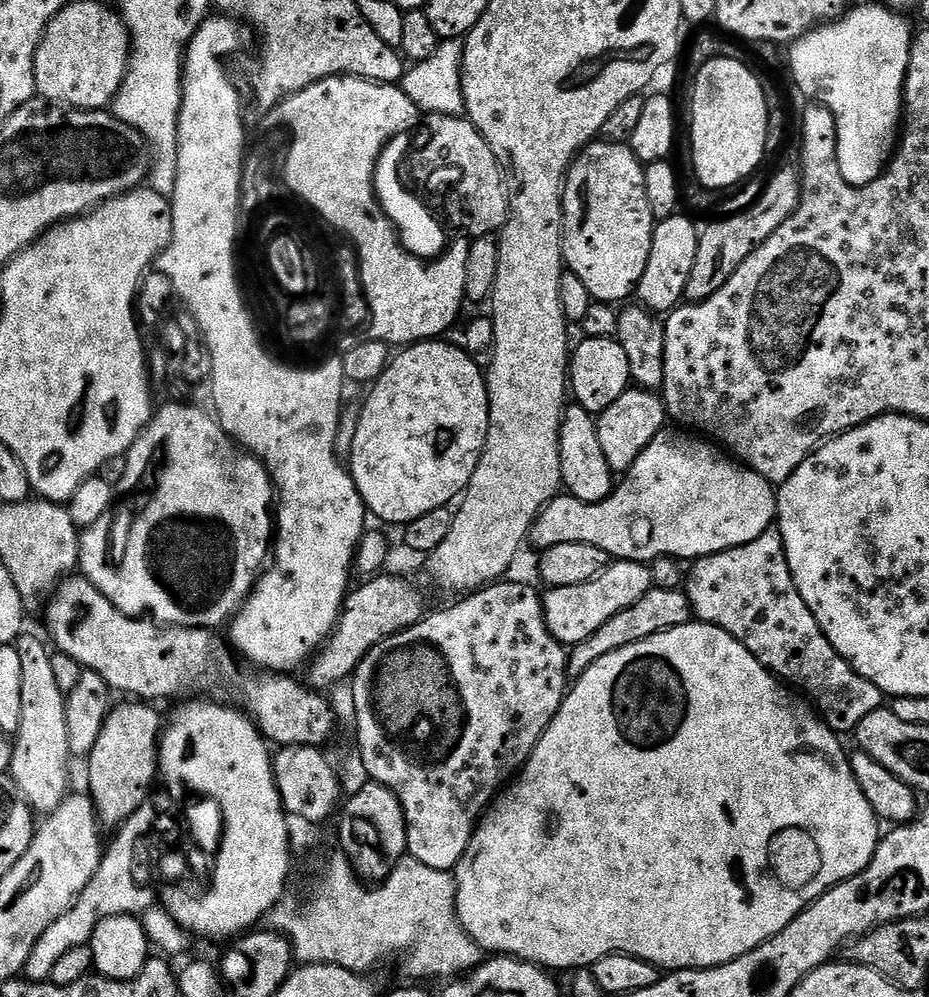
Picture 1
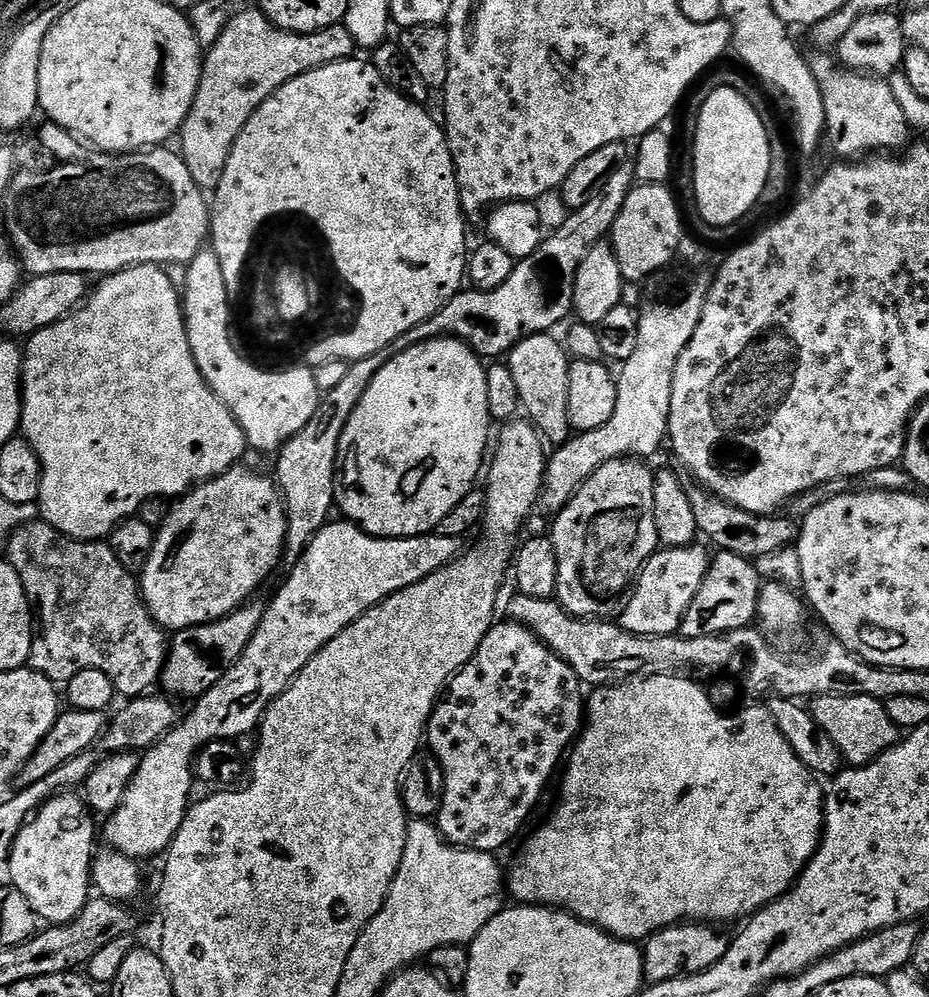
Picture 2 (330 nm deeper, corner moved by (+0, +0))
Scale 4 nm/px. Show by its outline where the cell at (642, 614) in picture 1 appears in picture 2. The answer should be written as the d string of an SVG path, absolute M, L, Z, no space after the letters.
M717 551L711 557L708 573L698 594L694 594L694 602L690 602L690 610L686 610L682 618L679 635L686 638L706 638L749 627L757 619L761 587L762 579L753 561L733 552Z

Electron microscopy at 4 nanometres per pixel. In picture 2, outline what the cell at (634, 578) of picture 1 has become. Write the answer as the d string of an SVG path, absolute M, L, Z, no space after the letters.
M701 546L686 548L661 547L644 563L644 569L634 581L634 587L618 616L618 623L635 636L674 636L680 623L694 602L694 594L702 586L708 573L710 552Z

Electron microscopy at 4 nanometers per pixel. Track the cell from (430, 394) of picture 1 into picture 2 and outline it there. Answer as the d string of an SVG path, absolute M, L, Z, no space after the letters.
M440 336L437 340L427 340L418 346L410 346L405 352L396 352L392 359L386 362L386 366L382 366L382 370L374 374L370 386L366 386L366 394L362 394L358 406L350 414L350 422L346 422L342 430L336 459L335 507L339 508L351 523L357 524L363 532L369 532L372 536L406 538L435 533L442 518L446 518L446 514L450 514L450 510L454 510L454 506L458 506L458 502L462 502L462 498L466 498L466 494L477 487L476 479L479 476L481 479L486 453L490 448L488 435L491 434L492 427L494 421L490 414L490 402L486 402L486 364L468 345L450 336Z

